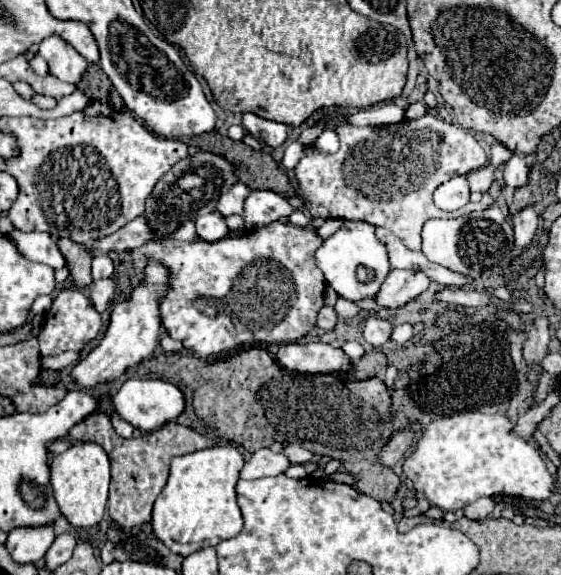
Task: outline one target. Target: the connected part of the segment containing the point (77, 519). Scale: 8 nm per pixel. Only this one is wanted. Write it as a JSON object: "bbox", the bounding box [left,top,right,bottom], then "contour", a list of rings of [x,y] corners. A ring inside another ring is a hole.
{"bbox":[50,443,110,527],"contour":[[[76,443],[64,453],[56,455],[50,465],[50,481],[60,513],[72,527],[96,527],[104,519],[110,487],[110,457],[96,443]]]}

